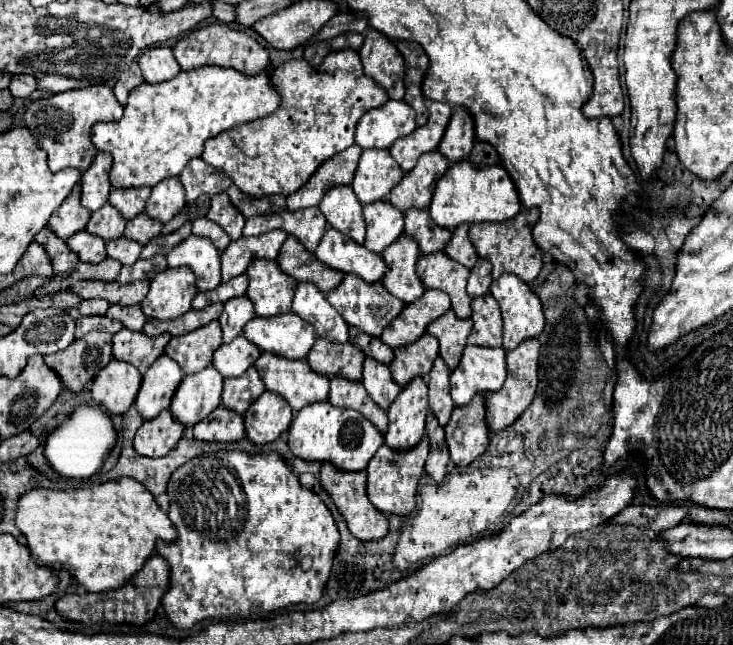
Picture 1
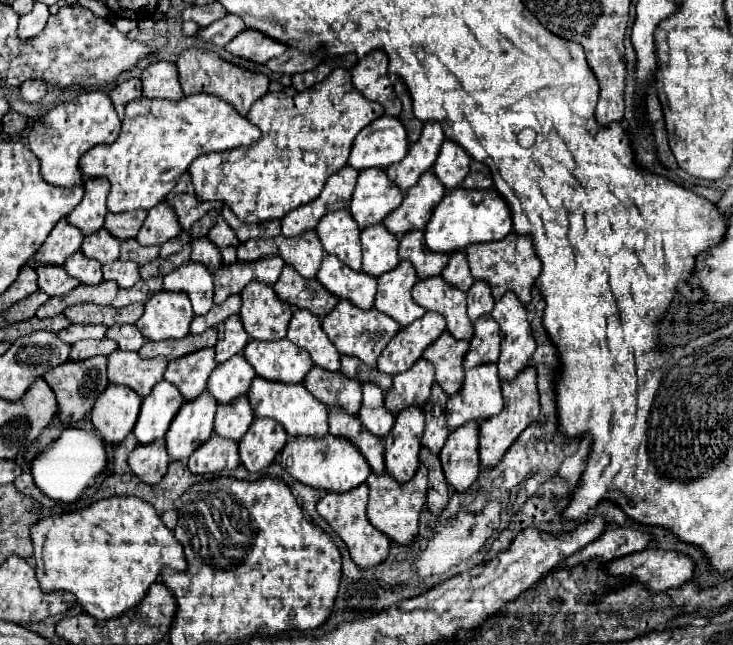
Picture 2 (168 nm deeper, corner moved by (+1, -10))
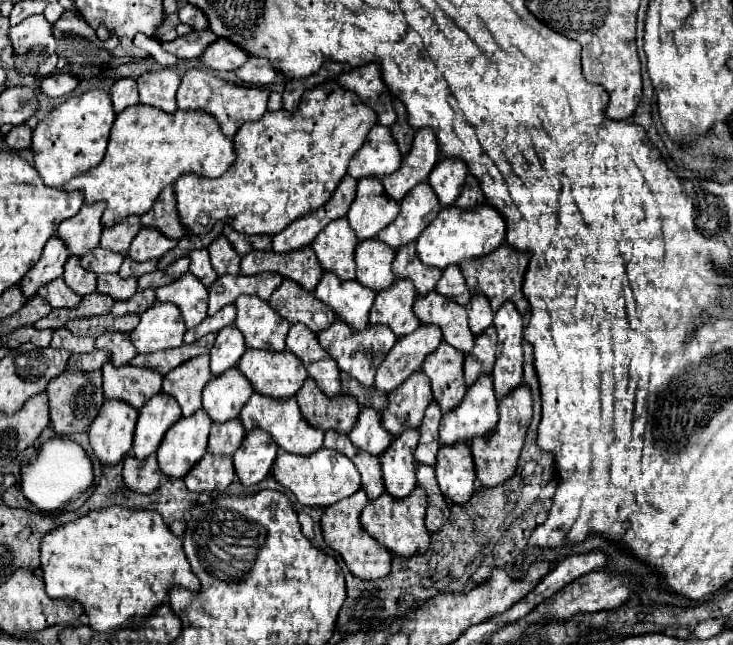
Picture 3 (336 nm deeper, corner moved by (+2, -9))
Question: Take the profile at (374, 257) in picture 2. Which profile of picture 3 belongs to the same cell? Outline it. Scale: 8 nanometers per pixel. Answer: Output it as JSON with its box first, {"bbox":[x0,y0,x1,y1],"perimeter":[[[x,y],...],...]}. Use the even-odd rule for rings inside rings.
{"bbox":[355,239,395,291],"perimeter":[[[365,239],[357,245],[355,261],[357,261],[357,281],[369,289],[381,291],[395,281],[391,271],[391,263],[395,257],[395,249],[385,245],[379,239]]]}

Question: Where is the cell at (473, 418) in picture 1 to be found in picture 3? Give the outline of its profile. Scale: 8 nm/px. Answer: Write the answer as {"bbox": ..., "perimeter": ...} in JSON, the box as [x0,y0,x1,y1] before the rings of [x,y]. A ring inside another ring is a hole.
{"bbox":[437,443,475,503],"perimeter":[[[467,443],[441,447],[437,453],[437,483],[441,493],[453,503],[465,503],[473,495],[475,461]]]}

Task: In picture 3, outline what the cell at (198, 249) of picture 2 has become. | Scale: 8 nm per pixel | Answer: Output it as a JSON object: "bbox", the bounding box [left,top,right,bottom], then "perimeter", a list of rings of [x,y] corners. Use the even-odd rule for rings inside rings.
{"bbox":[189,249,217,287],"perimeter":[[[195,249],[189,253],[189,259],[191,259],[189,271],[195,273],[205,287],[209,287],[217,279],[217,273],[215,273],[211,259],[209,259],[209,251],[207,249]]]}

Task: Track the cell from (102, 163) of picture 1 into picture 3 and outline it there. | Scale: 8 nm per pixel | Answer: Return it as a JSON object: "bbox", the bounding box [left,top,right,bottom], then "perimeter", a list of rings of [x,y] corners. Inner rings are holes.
{"bbox":[57,201,105,257],"perimeter":[[[97,201],[93,205],[83,205],[73,219],[65,219],[57,229],[57,235],[65,241],[71,255],[81,257],[89,249],[99,245],[101,237],[101,213],[105,211],[105,203]]]}

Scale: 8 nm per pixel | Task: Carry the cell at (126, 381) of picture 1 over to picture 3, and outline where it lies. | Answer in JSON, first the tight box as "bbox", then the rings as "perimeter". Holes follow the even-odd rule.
{"bbox":[89,399,137,465],"perimeter":[[[105,399],[101,411],[89,425],[89,441],[103,465],[119,463],[131,449],[137,409],[119,399]]]}

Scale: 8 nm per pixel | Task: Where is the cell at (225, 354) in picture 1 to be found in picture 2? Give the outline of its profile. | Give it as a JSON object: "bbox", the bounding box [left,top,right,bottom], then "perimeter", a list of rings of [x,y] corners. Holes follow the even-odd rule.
{"bbox":[208,356,256,404],"perimeter":[[[234,356],[224,364],[218,364],[216,370],[210,374],[208,390],[216,398],[218,404],[230,404],[236,398],[248,394],[252,378],[256,376],[254,368],[246,364],[244,356]]]}

